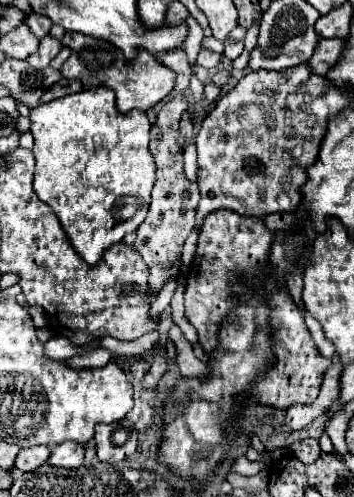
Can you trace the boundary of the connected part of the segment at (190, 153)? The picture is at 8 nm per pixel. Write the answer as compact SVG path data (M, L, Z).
M188 145L184 151L184 167L186 167L186 179L196 181L198 179L198 163L196 163L196 147Z

